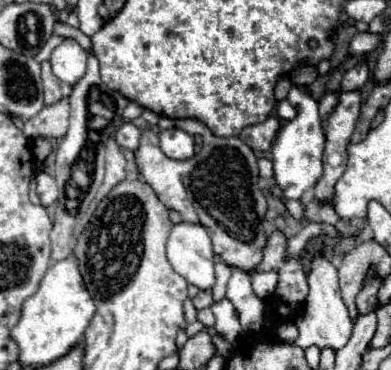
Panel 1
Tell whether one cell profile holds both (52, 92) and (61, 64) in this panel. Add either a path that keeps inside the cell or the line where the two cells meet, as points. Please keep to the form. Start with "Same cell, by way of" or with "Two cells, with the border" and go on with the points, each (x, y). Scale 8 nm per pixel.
Two cells, with the border (49, 60), (54, 75), (56, 75), (58, 79), (64, 81), (64, 83), (68, 83), (68, 85), (71, 86)

